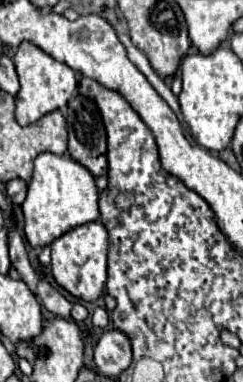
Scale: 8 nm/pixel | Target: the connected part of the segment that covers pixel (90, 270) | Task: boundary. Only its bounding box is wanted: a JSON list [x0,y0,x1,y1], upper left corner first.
[51,221,107,301]

